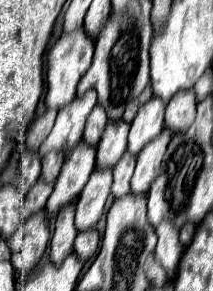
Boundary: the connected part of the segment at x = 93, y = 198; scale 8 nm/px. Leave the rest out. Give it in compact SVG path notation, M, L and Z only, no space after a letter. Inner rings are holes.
M95 169L95 173L91 173L85 189L77 199L75 225L79 231L85 231L97 225L111 191L111 183L113 183L111 169Z

